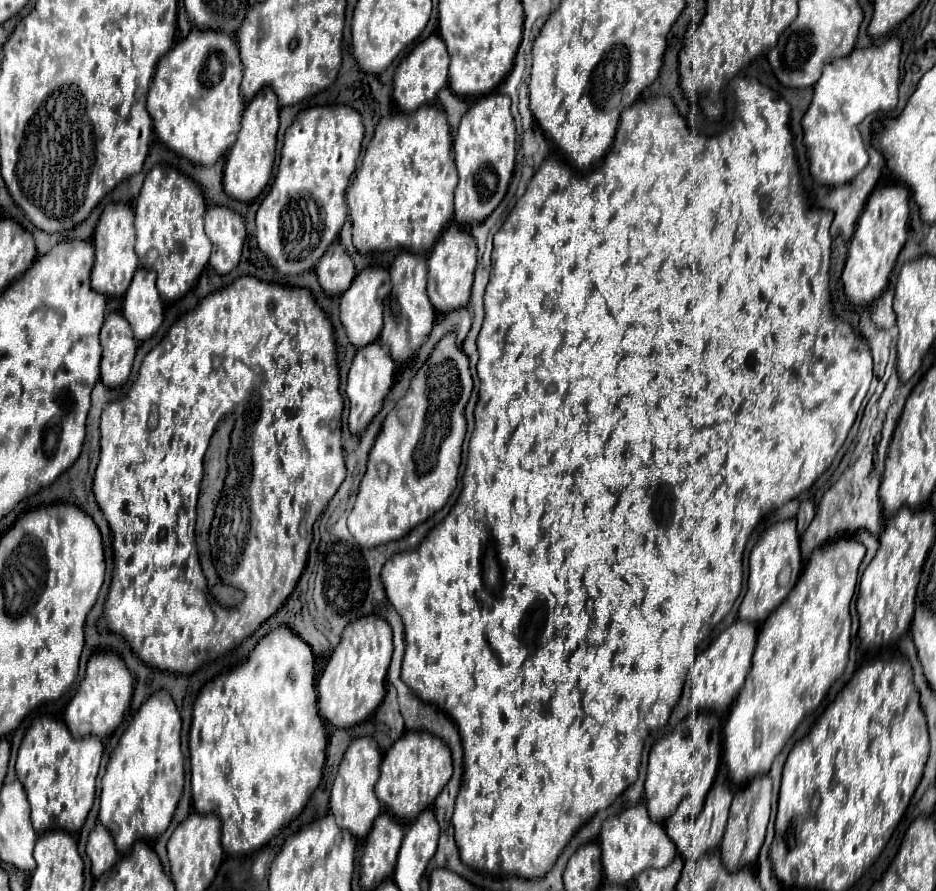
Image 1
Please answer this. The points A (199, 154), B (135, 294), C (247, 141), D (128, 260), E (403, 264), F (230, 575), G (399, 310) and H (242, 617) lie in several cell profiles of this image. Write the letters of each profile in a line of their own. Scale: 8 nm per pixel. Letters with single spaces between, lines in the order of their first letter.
A
B
C
D
E G
F H

